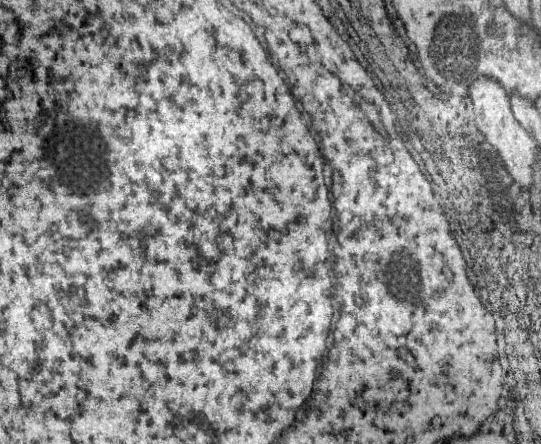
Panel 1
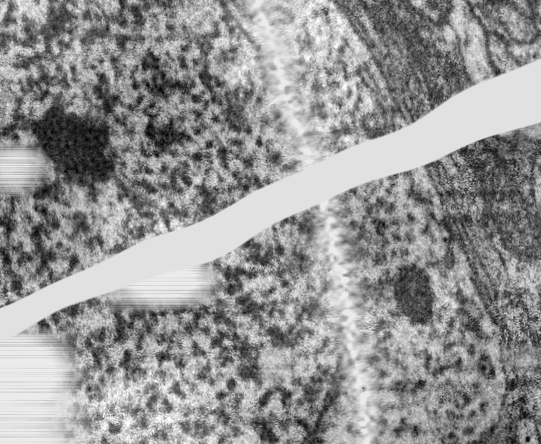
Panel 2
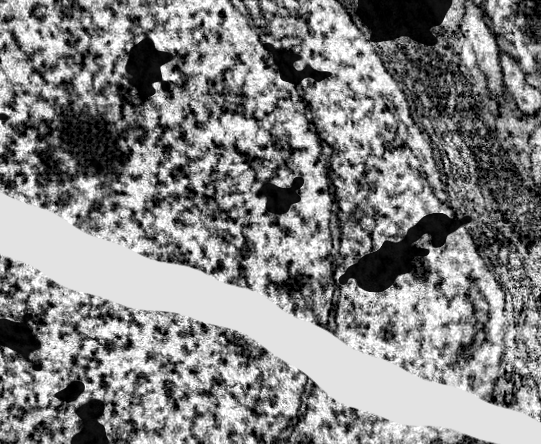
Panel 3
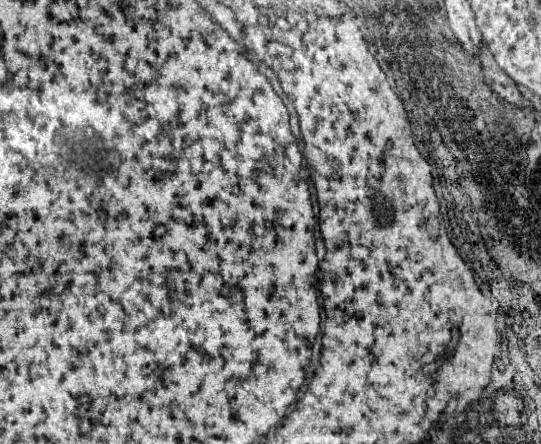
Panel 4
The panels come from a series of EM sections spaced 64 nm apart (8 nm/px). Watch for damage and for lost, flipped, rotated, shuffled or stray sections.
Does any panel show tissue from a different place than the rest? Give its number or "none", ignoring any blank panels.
none

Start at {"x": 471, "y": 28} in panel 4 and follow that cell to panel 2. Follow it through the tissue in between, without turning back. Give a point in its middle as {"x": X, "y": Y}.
{"x": 472, "y": 37}

